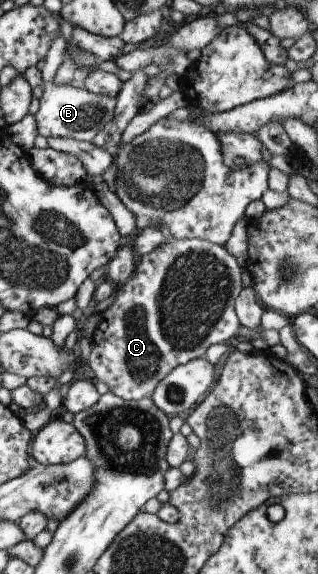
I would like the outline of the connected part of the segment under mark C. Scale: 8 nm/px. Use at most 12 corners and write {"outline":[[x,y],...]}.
{"outline":[[225,245],[137,256],[86,364],[123,400],[234,342]]}

